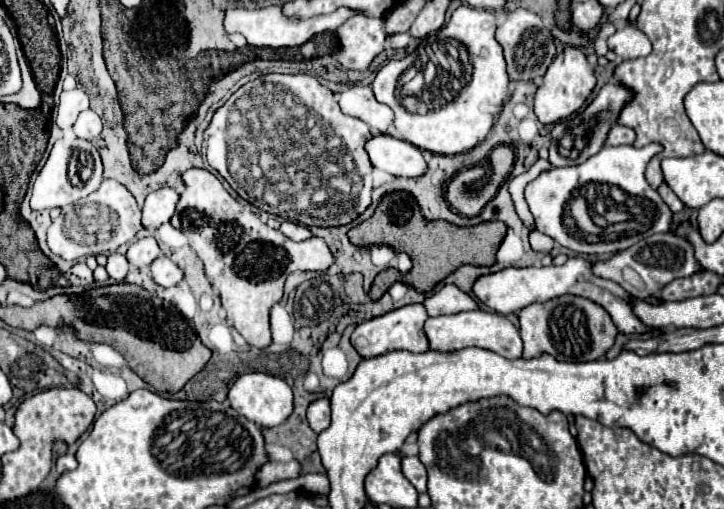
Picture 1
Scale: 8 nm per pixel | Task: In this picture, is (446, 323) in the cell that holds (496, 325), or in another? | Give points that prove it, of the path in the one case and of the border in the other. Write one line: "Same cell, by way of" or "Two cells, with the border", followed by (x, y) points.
Same cell, by way of (471, 331)

